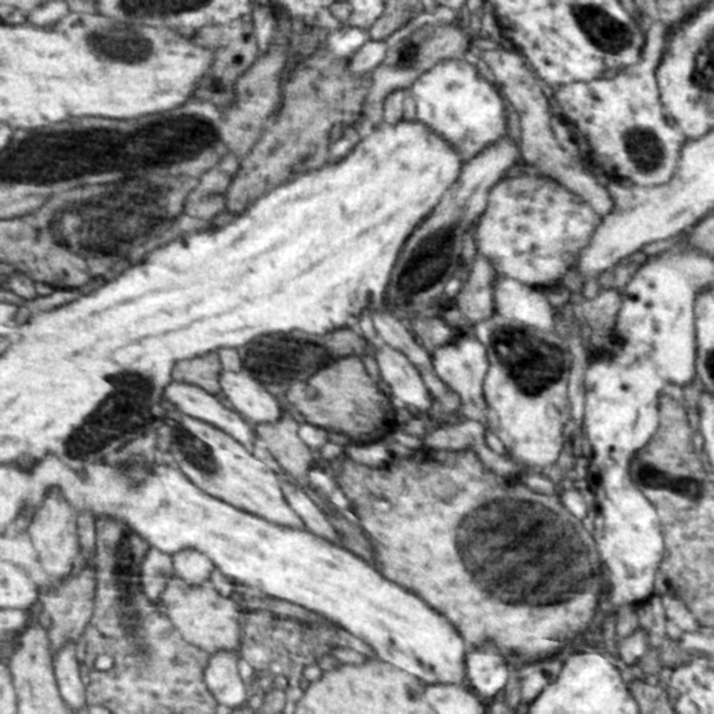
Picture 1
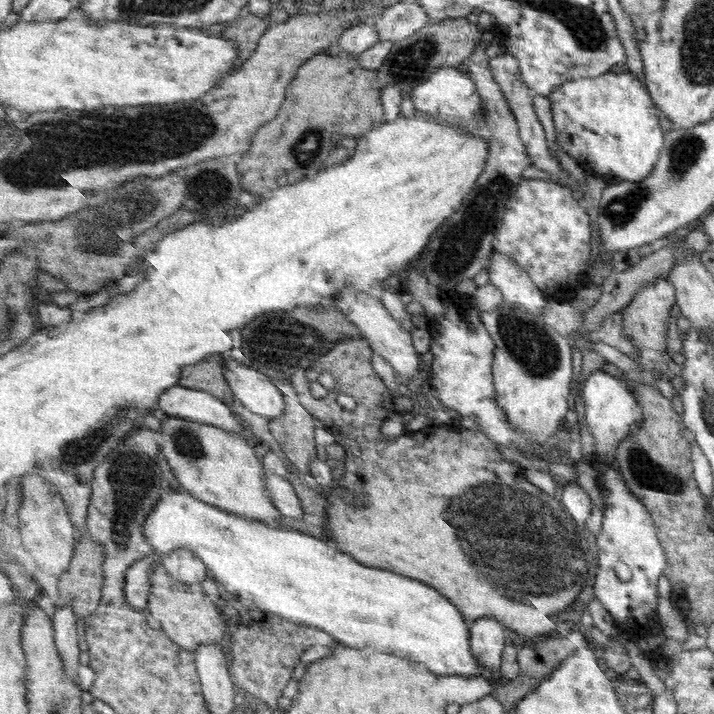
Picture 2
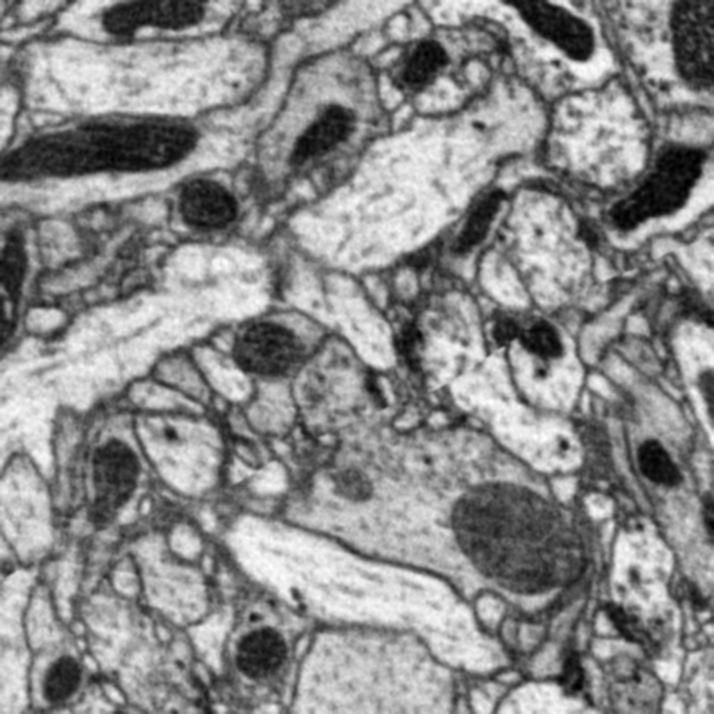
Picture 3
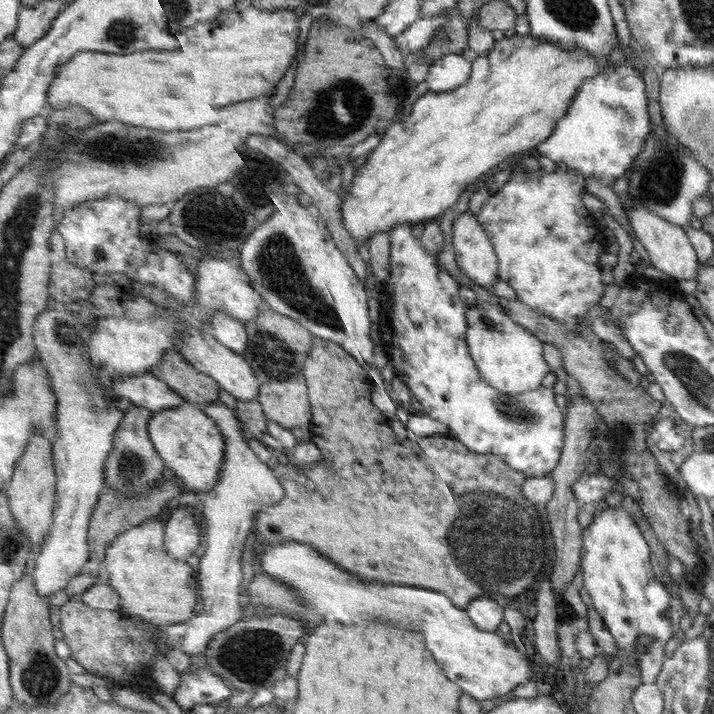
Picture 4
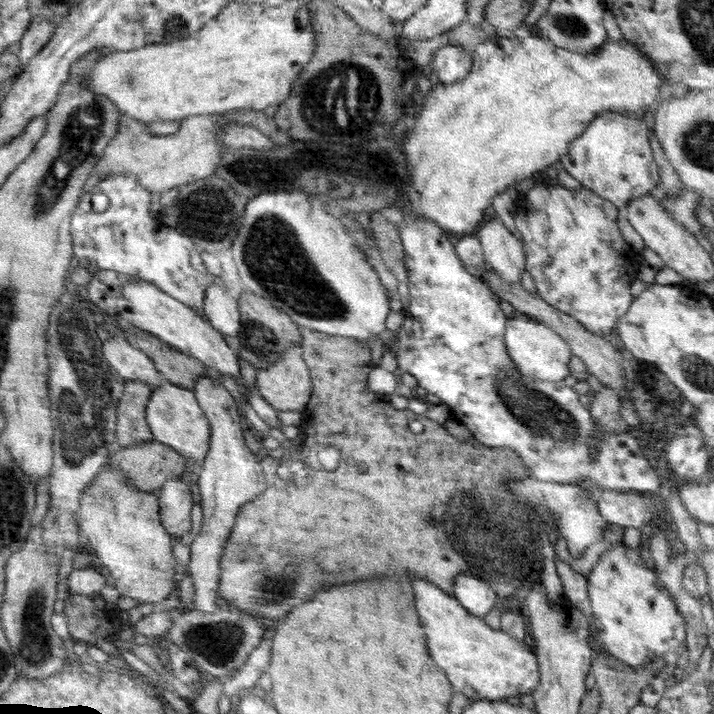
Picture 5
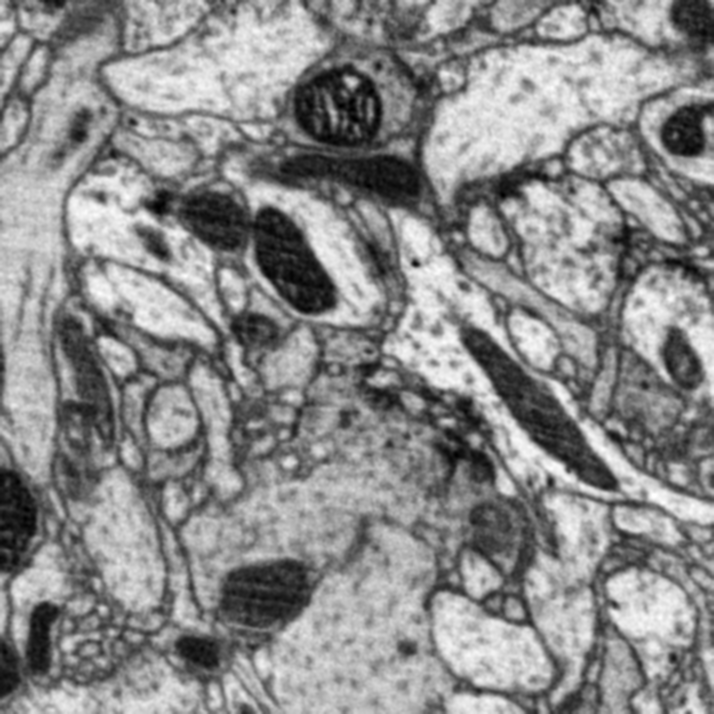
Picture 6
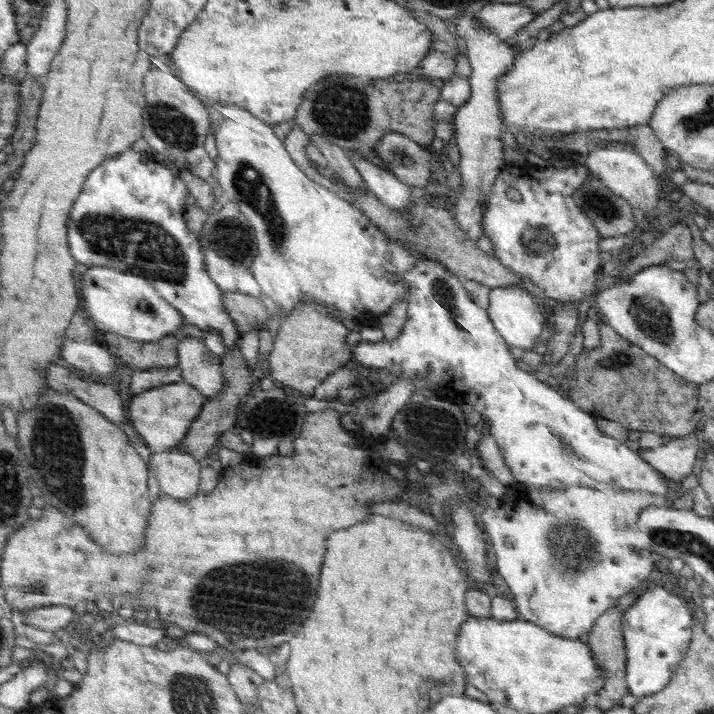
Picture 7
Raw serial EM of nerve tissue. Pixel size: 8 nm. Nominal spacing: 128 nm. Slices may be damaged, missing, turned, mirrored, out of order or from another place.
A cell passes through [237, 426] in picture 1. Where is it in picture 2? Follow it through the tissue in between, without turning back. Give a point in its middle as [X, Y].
[184, 403]

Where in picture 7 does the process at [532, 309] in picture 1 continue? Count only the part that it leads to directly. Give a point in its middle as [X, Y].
[478, 126]

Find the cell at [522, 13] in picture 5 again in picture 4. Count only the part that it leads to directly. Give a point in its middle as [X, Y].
[495, 15]

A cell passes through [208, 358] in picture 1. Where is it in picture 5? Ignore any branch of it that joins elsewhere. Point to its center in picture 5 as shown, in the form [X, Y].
[181, 370]

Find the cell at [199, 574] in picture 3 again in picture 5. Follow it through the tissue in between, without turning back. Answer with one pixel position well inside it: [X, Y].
[121, 523]

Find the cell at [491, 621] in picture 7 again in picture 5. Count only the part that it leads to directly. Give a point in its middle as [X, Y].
[483, 664]

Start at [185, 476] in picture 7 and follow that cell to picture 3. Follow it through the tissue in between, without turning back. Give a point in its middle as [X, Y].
[186, 542]

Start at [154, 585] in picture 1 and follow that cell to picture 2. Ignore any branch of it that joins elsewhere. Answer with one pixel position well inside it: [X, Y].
[138, 585]

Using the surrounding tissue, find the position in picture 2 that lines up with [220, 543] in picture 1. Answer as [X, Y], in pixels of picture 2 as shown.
[217, 557]

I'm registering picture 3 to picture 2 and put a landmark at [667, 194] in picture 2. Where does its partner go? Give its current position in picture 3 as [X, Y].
[663, 205]

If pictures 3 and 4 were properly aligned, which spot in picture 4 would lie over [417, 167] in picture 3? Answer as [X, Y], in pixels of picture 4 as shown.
[415, 151]

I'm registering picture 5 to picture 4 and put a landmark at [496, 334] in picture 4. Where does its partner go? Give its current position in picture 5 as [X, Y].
[530, 340]

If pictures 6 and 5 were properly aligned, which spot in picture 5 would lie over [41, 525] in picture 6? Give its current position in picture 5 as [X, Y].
[33, 497]

